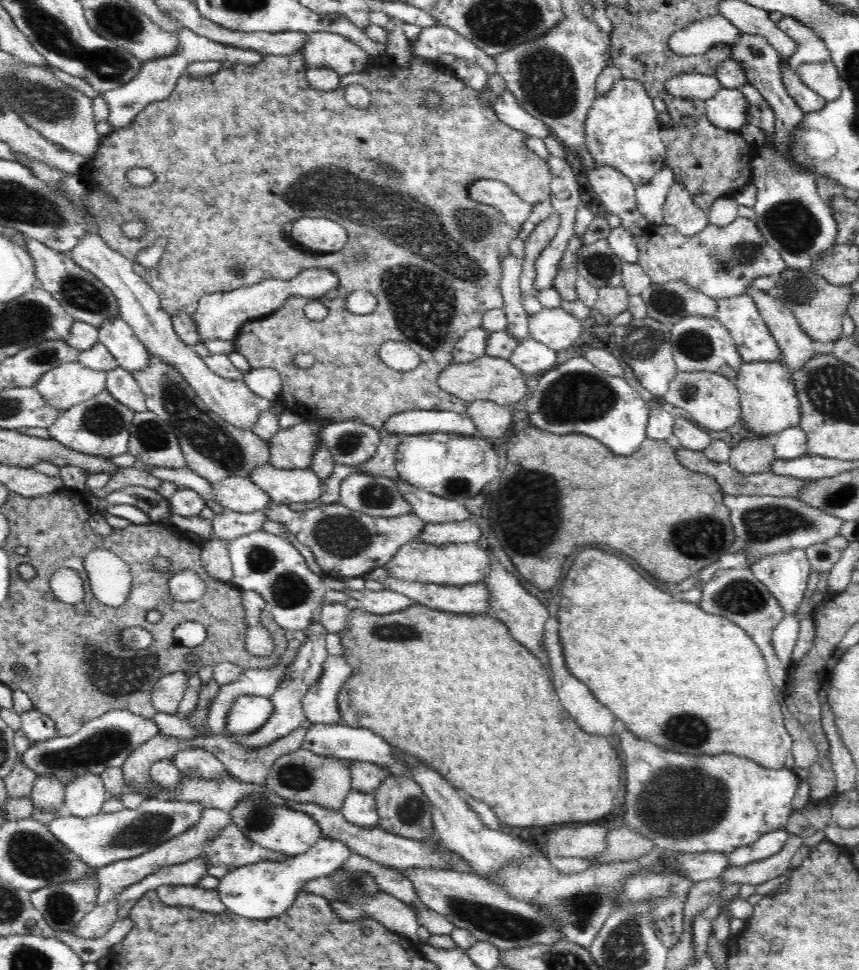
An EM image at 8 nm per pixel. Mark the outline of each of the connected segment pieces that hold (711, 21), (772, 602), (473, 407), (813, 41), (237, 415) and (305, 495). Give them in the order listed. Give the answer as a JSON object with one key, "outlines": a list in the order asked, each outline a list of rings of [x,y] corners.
{"outlines":[[[[720,14],[705,16],[684,30],[676,30],[669,38],[670,50],[682,56],[704,54],[708,49],[730,44],[732,28],[729,20]]],[[[720,569],[703,586],[698,606],[708,614],[726,617],[746,631],[746,634],[759,646],[775,688],[782,691],[787,684],[787,669],[774,650],[772,632],[780,624],[785,612],[768,587],[755,577],[752,569]]],[[[484,399],[472,402],[466,412],[476,425],[475,435],[492,442],[506,438],[514,423],[512,421],[512,410],[510,410],[509,406],[499,406],[492,401]]],[[[793,16],[783,17],[776,26],[798,42],[796,52],[787,58],[790,69],[797,69],[808,62],[826,62],[831,60],[831,54],[825,42],[811,28],[796,20]]],[[[96,226],[84,234],[84,238],[71,250],[70,256],[78,266],[88,270],[114,294],[120,307],[119,316],[134,330],[138,340],[146,346],[149,353],[164,359],[168,365],[178,370],[207,409],[240,430],[252,431],[256,420],[271,408],[273,402],[254,394],[242,377],[230,380],[214,374],[192,347],[184,345],[174,331],[172,317],[162,310],[158,294],[134,271],[132,261],[128,261],[120,252],[112,250],[103,241]]],[[[271,464],[256,466],[250,479],[280,504],[316,502],[322,496],[322,479],[311,468],[282,470]]]]}

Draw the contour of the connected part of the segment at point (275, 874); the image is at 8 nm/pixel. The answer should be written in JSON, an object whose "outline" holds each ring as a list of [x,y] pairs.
{"outline":[[[320,837],[305,853],[296,855],[286,862],[254,862],[240,866],[220,879],[220,900],[228,911],[249,919],[264,920],[279,917],[302,892],[302,886],[314,878],[330,877],[335,870],[354,854],[346,844],[336,839]]]}

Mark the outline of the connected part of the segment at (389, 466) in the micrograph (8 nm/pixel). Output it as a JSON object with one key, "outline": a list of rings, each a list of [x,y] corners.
{"outline":[[[382,434],[381,441],[372,458],[368,458],[362,466],[358,466],[363,473],[370,473],[376,476],[399,479],[396,470],[396,450],[402,442],[402,437],[397,434]]]}

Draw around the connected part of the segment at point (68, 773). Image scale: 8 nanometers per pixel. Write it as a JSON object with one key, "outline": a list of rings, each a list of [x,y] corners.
{"outline":[[[111,710],[83,724],[78,732],[68,737],[54,737],[36,741],[22,754],[20,760],[38,777],[58,777],[68,785],[72,780],[88,774],[101,775],[111,766],[121,768],[135,748],[159,734],[152,718],[142,718],[129,710]]]}

